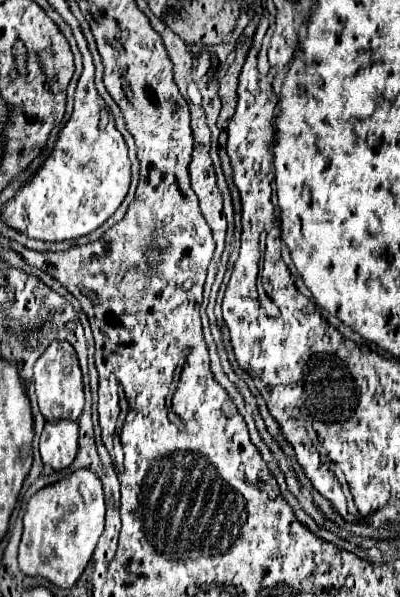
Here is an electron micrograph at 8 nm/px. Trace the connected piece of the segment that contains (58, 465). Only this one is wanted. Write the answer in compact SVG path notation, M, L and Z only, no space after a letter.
M55 420L47 422L41 432L41 458L53 470L69 468L77 454L77 434L79 424L69 420Z

